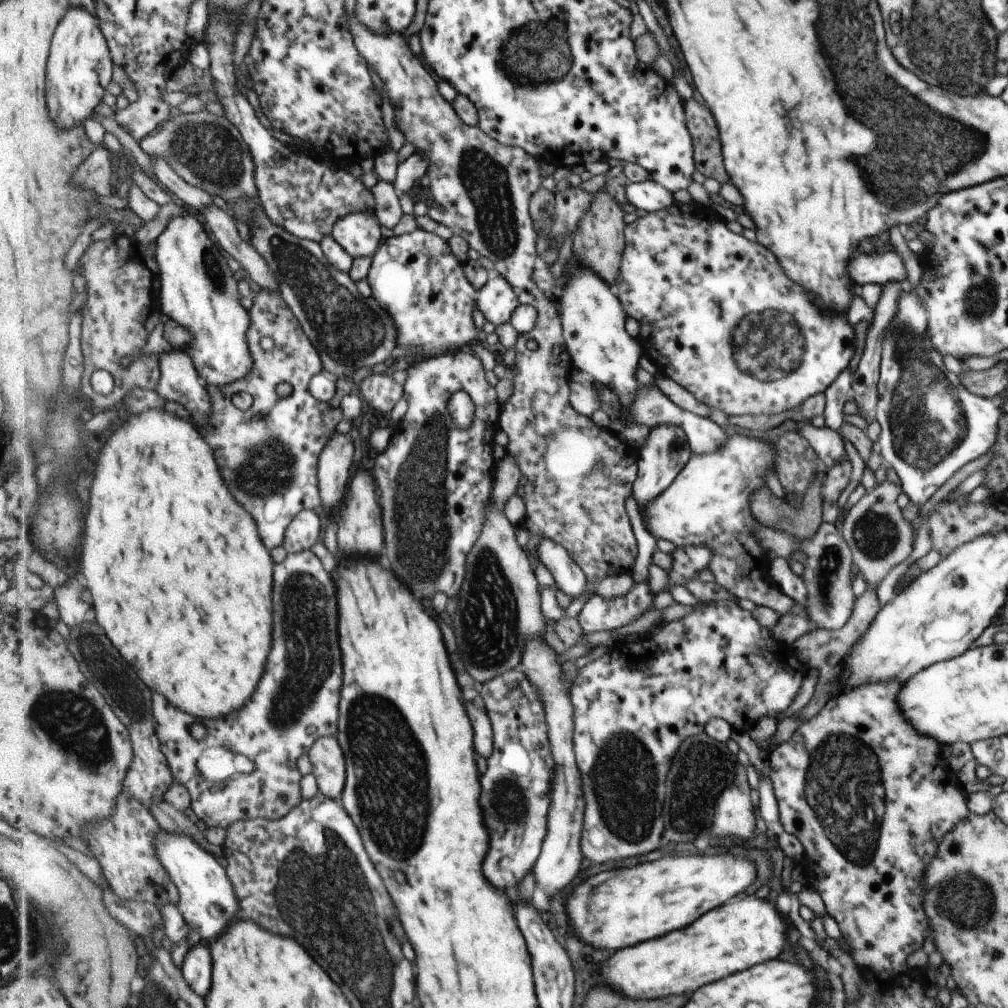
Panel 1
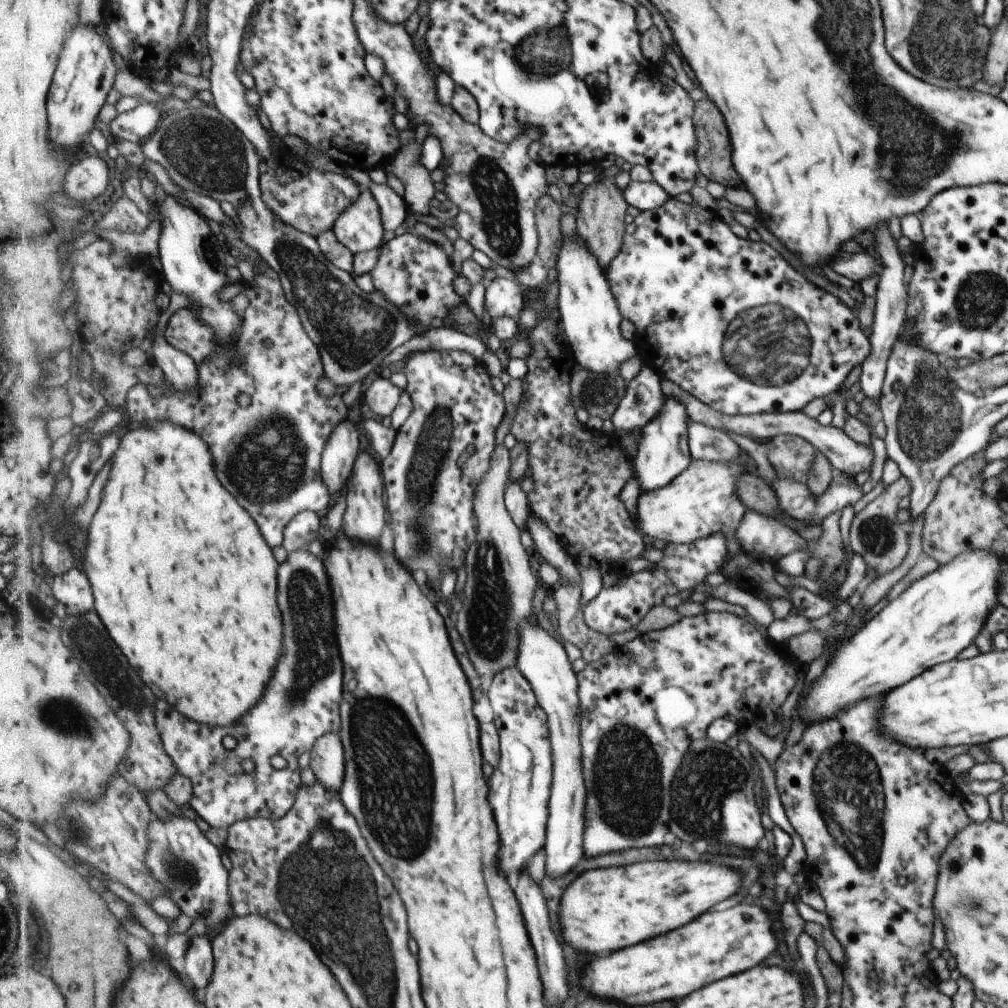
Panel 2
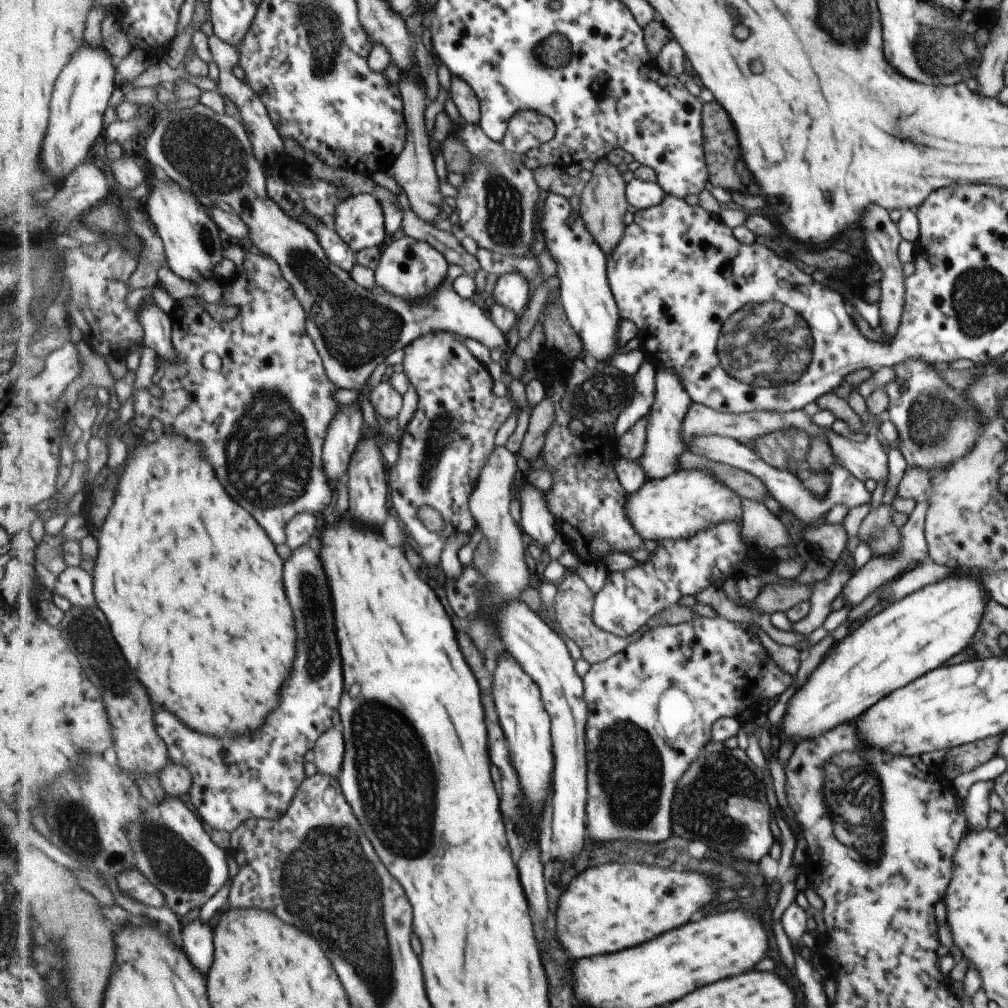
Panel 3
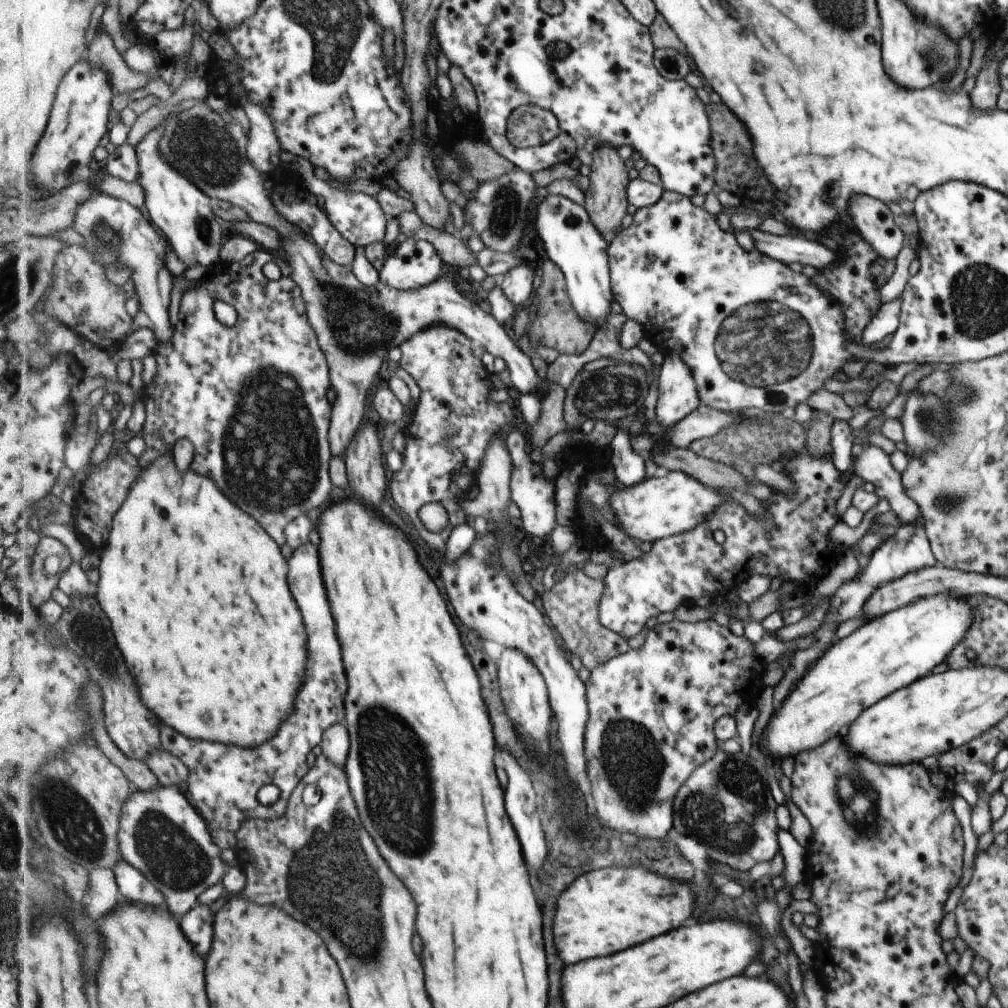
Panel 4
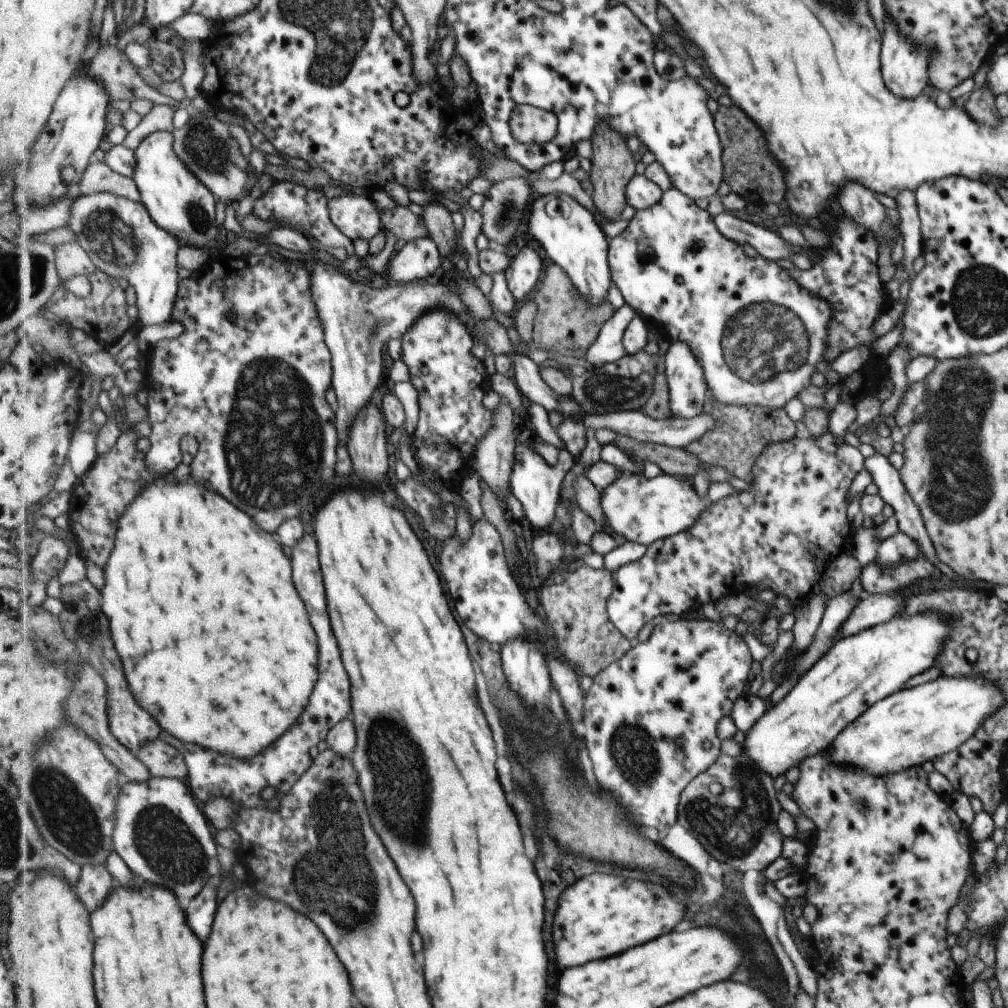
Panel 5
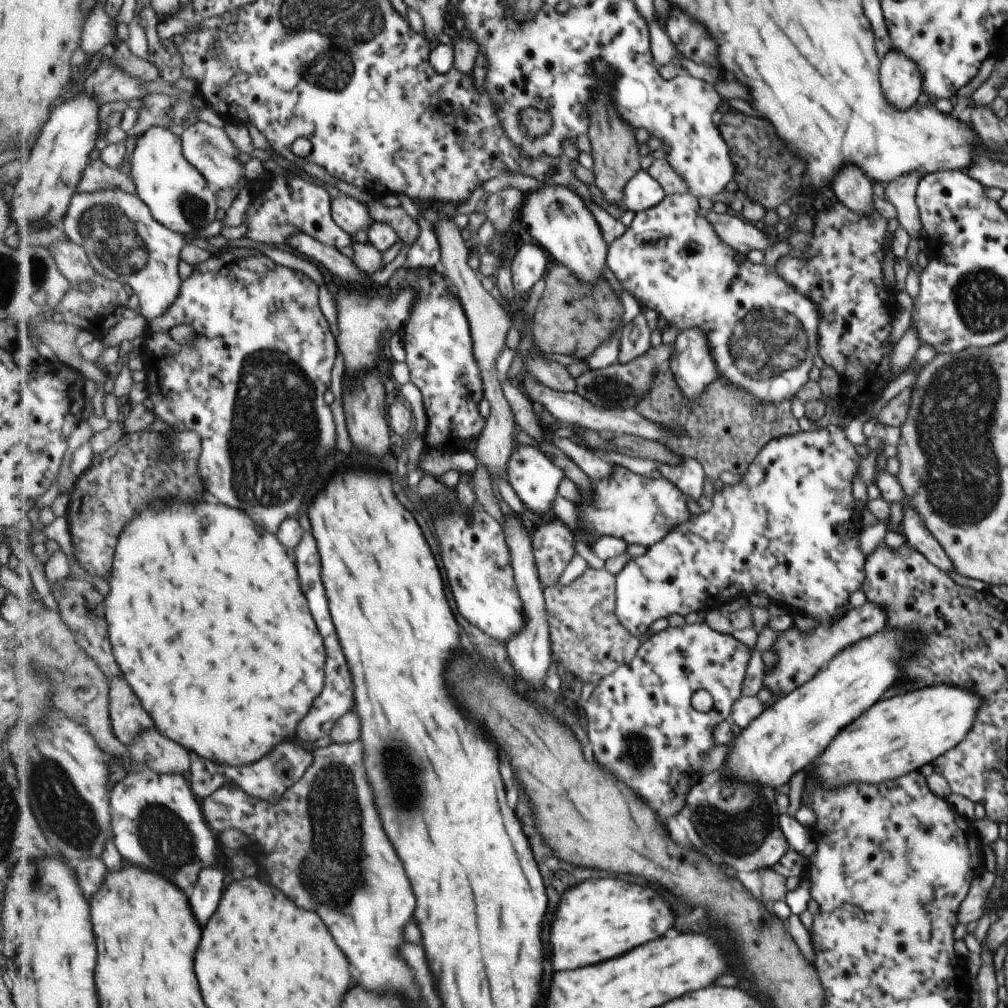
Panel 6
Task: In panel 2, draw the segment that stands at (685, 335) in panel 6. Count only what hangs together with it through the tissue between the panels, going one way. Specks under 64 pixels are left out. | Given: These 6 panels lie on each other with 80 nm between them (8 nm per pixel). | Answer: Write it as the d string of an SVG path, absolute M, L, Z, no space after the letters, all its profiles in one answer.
M664 390L664 394L666 399L660 415L641 429L638 453L633 459L633 468L639 476L643 491L667 486L686 470L692 460L689 453L689 432L683 401L677 396L676 391Z

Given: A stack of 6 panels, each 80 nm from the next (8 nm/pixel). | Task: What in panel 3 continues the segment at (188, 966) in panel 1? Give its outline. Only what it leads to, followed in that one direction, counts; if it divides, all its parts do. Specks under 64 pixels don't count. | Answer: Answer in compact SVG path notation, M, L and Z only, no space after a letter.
M200 917L188 922L183 928L185 950L191 956L193 964L199 966L205 974L213 964L213 928L208 921Z

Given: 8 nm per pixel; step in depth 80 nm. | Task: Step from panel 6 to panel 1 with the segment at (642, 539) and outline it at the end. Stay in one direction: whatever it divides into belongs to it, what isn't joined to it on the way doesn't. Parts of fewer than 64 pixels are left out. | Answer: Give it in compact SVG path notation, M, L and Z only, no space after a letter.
M738 434L728 437L726 443L716 453L710 455L691 454L689 462L683 467L683 472L649 507L644 508L643 514L646 527L657 538L667 539L675 547L708 546L714 553L708 567L714 576L713 582L733 594L737 600L746 598L756 606L767 606L780 617L790 612L791 606L794 604L793 600L785 594L781 594L776 584L769 584L765 574L757 576L757 580L755 580L757 584L749 584L751 582L751 572L767 572L769 562L771 562L767 560L758 541L749 535L759 524L753 519L749 500L750 496L759 487L765 485L764 474L769 467L773 468L773 460L773 443L762 442Z

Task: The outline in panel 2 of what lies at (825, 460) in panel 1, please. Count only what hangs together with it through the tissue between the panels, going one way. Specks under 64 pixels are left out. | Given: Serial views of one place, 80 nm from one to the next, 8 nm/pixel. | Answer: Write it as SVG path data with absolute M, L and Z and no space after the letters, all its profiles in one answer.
M663 380L661 386L665 390L676 391L677 396L683 401L683 406L686 410L686 418L689 423L702 424L720 431L733 432L739 436L748 436L749 438L767 438L777 435L797 435L803 437L803 440L810 441L814 448L823 456L828 458L832 464L834 472L841 472L854 477L859 472L869 473L871 464L873 464L873 451L871 451L870 444L865 446L856 443L851 437L848 437L842 429L835 428L833 425L822 426L817 423L816 419L809 418L801 411L789 411L786 413L761 413L754 415L724 415L710 406L703 404L690 394L687 394L683 388L677 383L669 380Z

